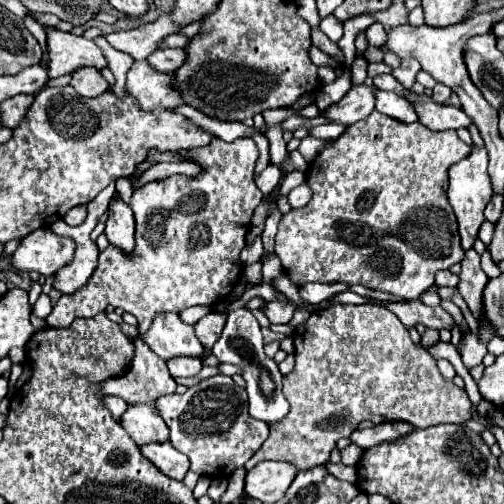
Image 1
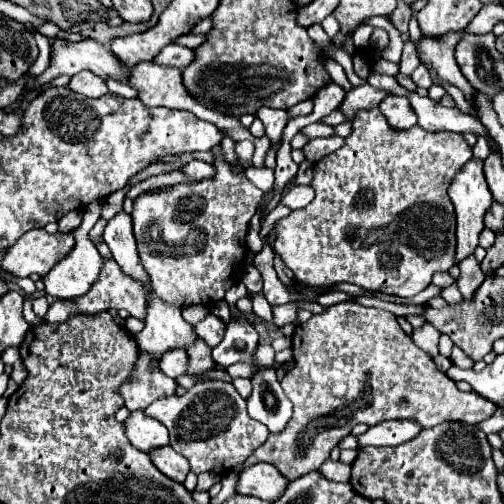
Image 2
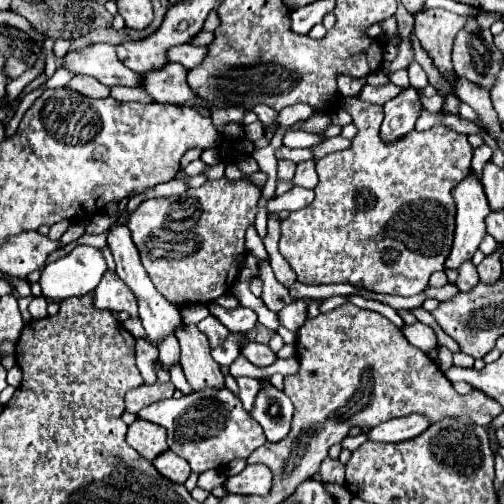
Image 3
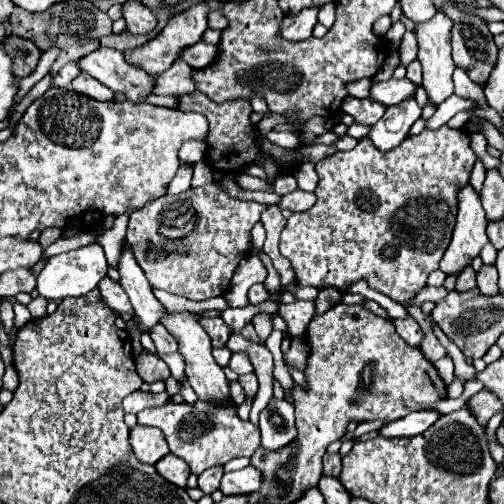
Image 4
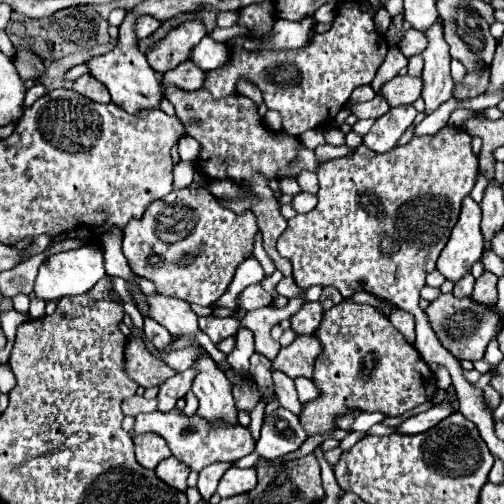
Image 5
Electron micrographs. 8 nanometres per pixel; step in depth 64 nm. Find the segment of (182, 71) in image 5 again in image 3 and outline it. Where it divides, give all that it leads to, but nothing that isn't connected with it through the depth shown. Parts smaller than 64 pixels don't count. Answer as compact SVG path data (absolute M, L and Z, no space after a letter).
M166 64L142 74L142 88L152 96L156 104L188 106L196 100L196 94L186 82L186 68L180 64Z

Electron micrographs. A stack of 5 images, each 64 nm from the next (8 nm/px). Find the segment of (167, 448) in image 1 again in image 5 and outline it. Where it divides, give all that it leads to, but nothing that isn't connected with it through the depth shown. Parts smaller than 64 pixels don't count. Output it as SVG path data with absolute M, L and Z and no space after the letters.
M170 456L168 460L162 460L156 466L156 476L160 480L164 480L166 484L170 484L172 488L182 490L182 492L188 488L188 484L186 484L188 474L190 474L190 468L186 464L182 464L180 460L176 460L174 456Z

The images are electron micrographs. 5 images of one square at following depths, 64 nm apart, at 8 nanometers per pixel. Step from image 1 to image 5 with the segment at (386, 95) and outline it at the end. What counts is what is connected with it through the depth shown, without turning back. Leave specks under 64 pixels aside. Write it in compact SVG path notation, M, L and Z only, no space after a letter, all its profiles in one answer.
M412 104L390 108L384 116L380 116L374 122L370 132L364 136L364 144L376 152L392 150L398 144L404 130L414 122L416 114L418 112Z

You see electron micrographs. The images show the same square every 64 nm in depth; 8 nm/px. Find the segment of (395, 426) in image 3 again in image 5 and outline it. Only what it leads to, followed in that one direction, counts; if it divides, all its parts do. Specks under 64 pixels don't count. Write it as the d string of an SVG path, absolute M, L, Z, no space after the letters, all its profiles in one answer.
M444 398L442 404L434 406L432 410L428 412L420 412L420 414L414 414L410 418L406 418L402 424L396 426L396 432L398 434L420 434L420 432L426 432L428 428L436 426L440 420L444 420L446 416L452 414L452 408L450 408L450 402L454 398Z

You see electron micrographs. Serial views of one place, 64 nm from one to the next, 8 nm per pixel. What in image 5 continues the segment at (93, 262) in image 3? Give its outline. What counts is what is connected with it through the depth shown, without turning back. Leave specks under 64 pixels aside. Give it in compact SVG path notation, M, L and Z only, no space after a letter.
M88 244L84 248L70 250L64 254L54 254L48 260L44 260L40 266L40 272L36 276L34 292L38 298L42 298L46 302L60 300L64 296L80 296L80 294L88 292L104 276L106 276L106 270L104 270L102 250L96 244Z

